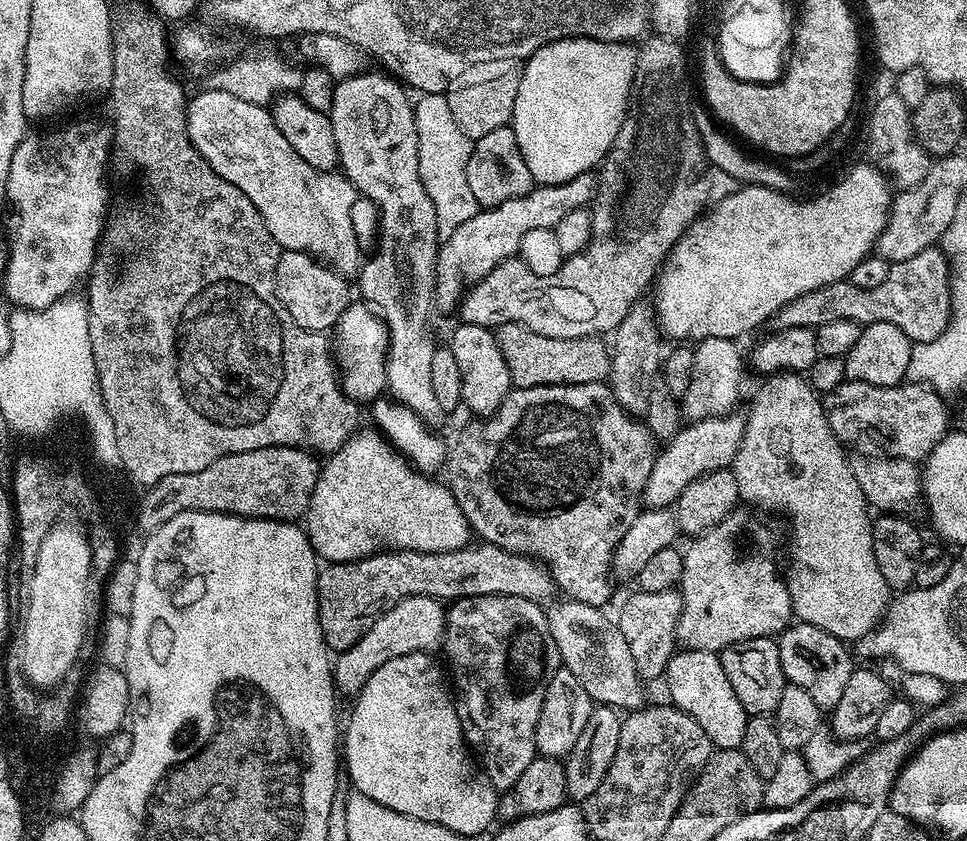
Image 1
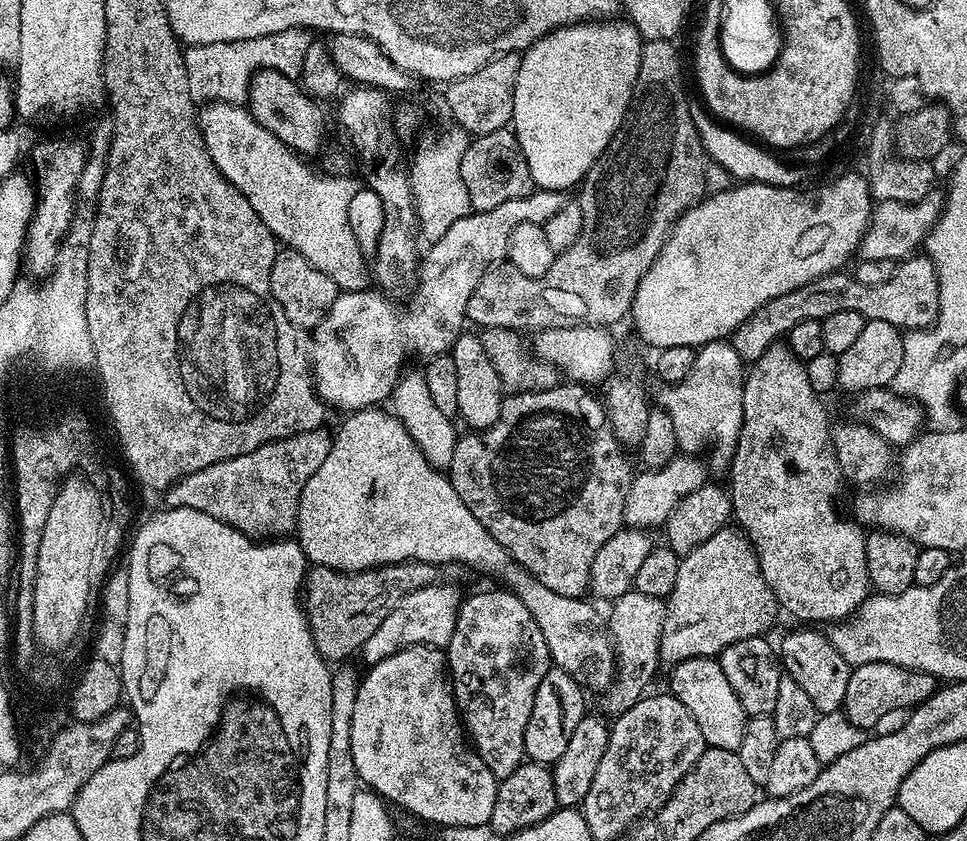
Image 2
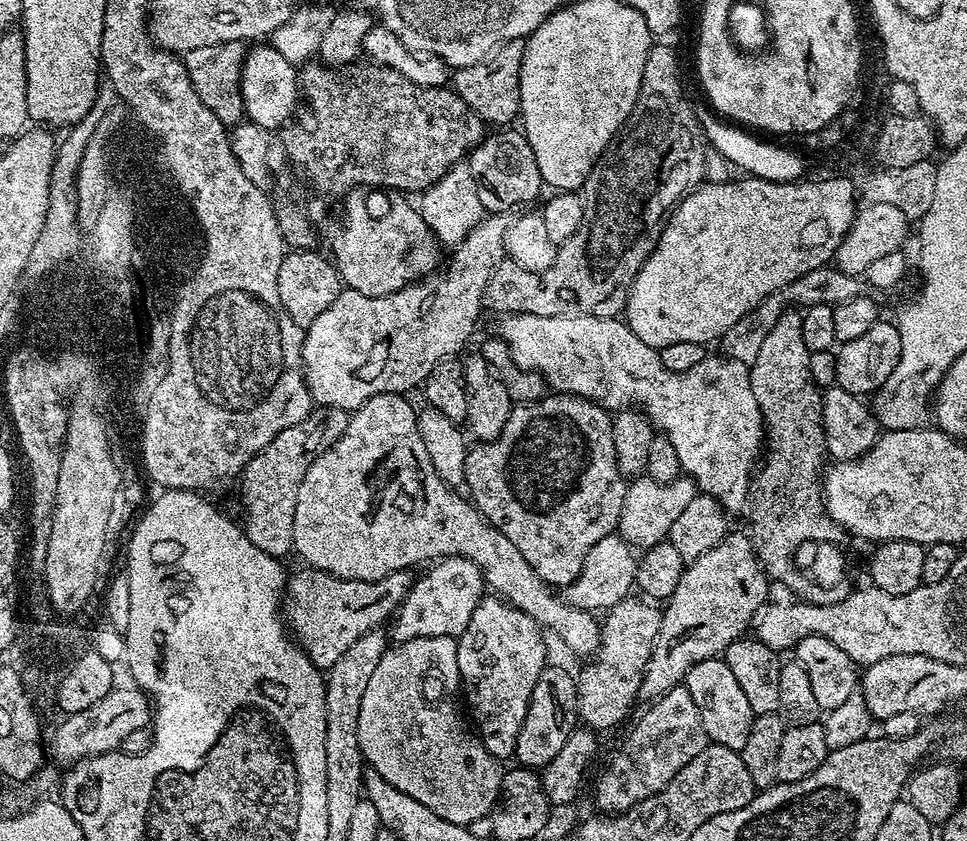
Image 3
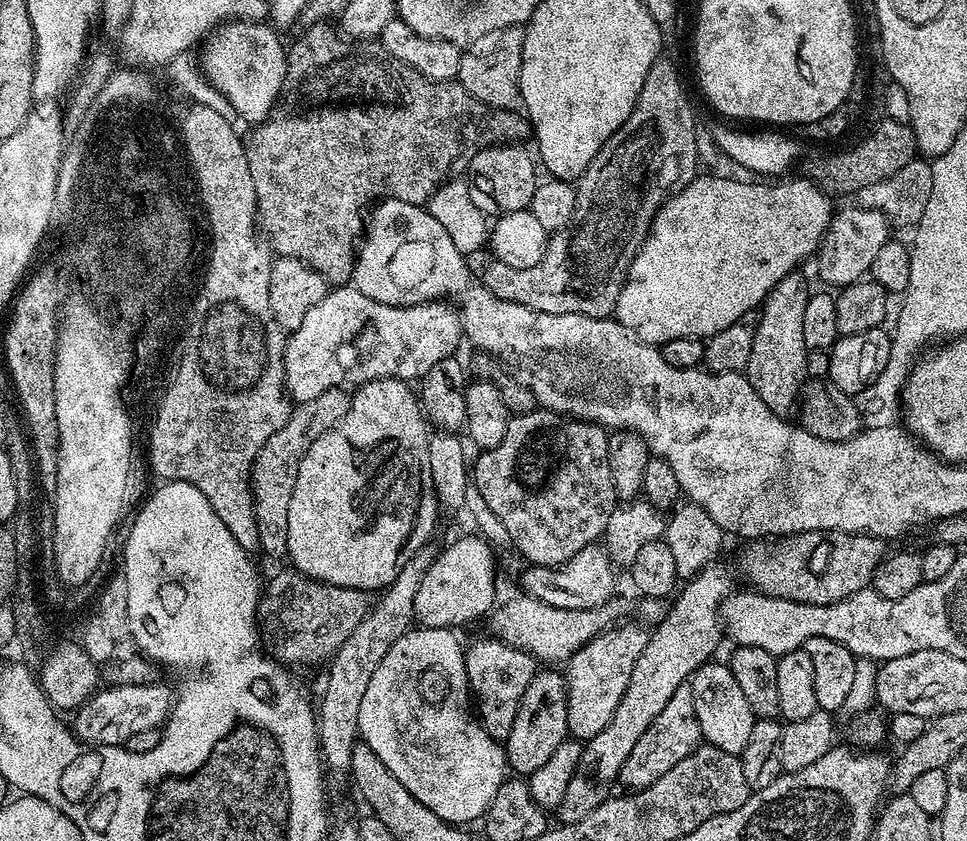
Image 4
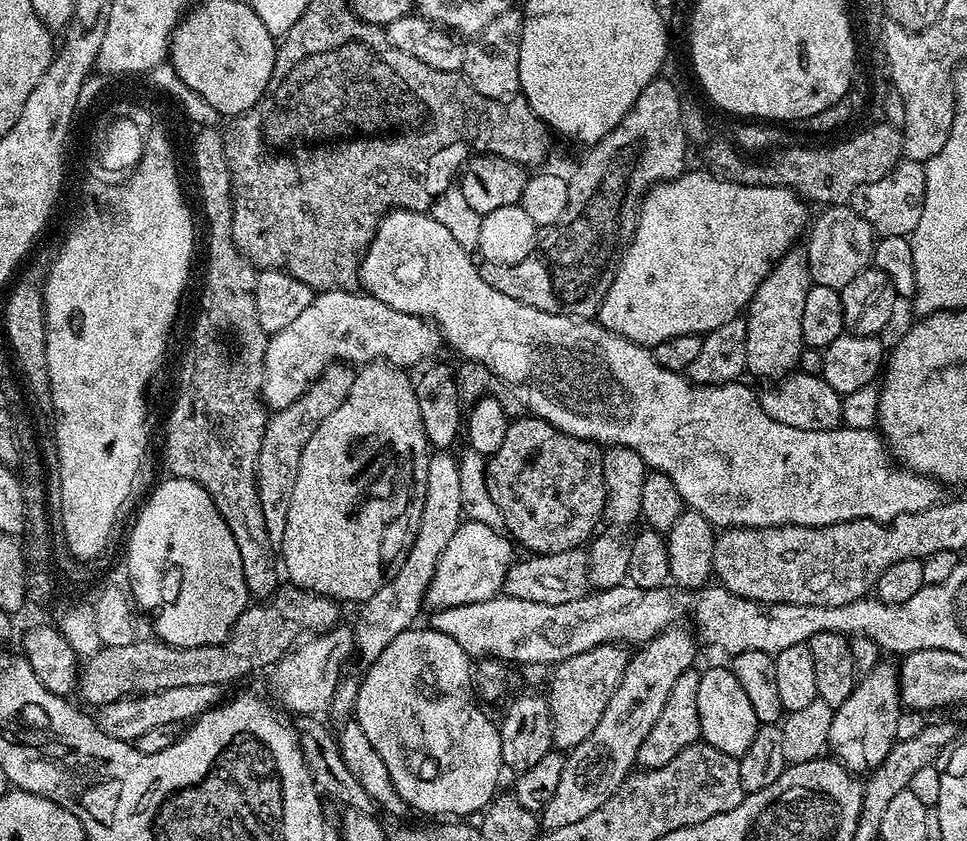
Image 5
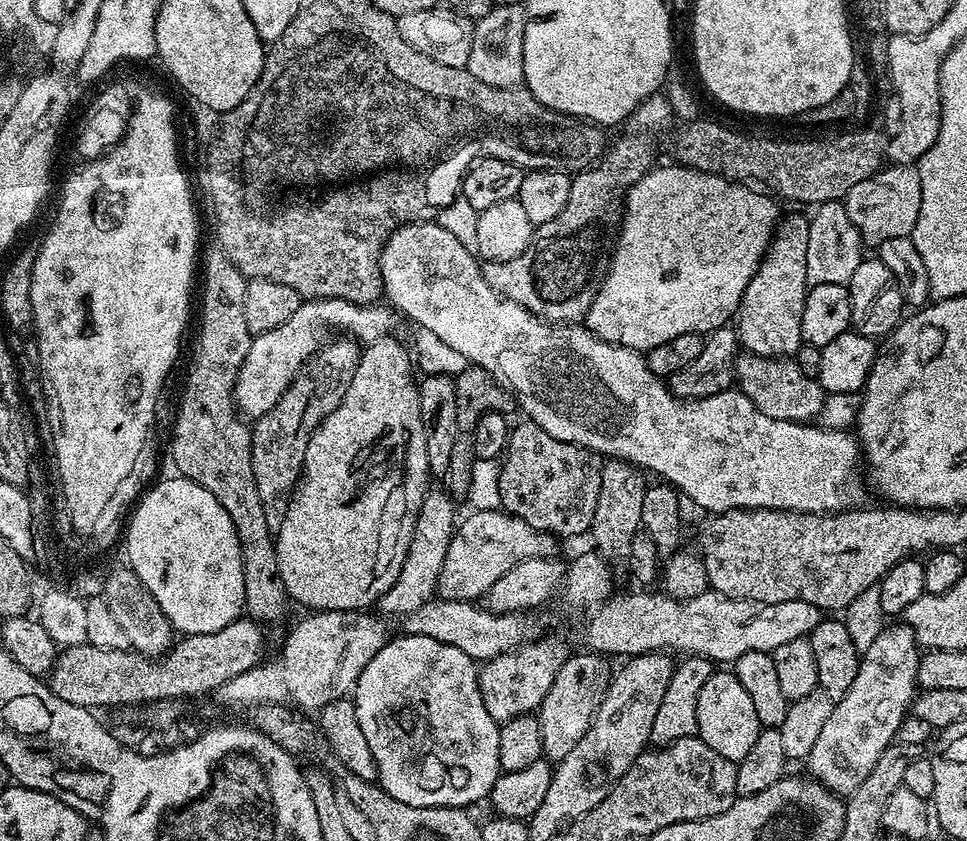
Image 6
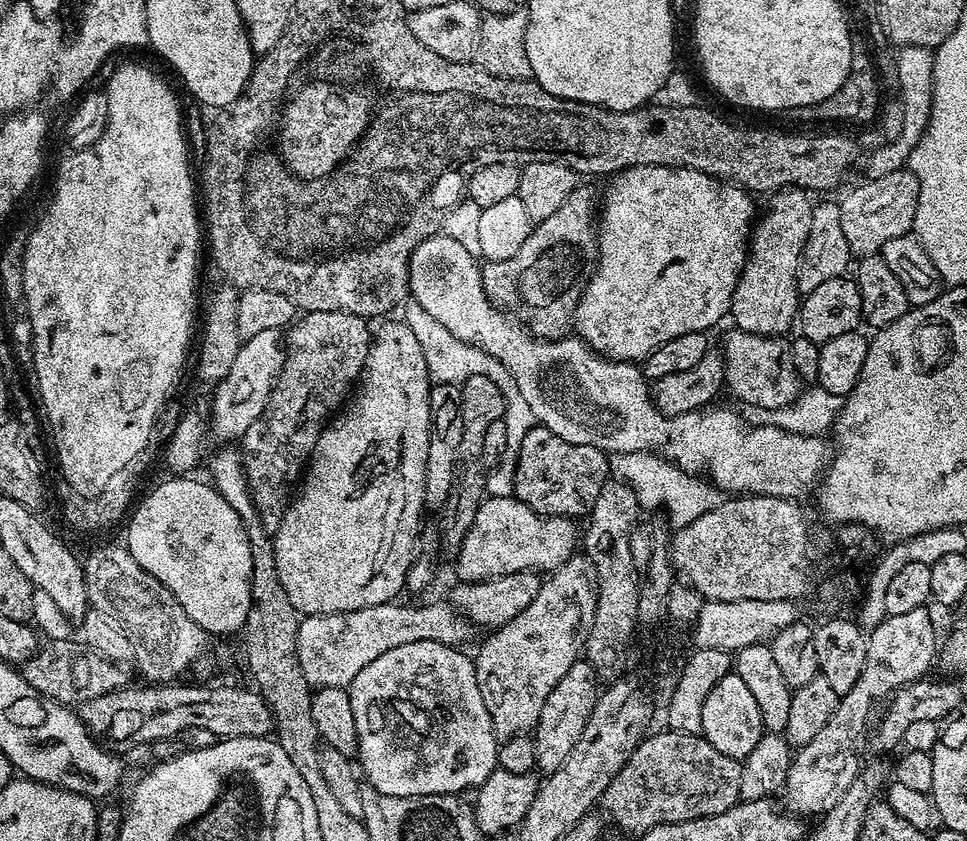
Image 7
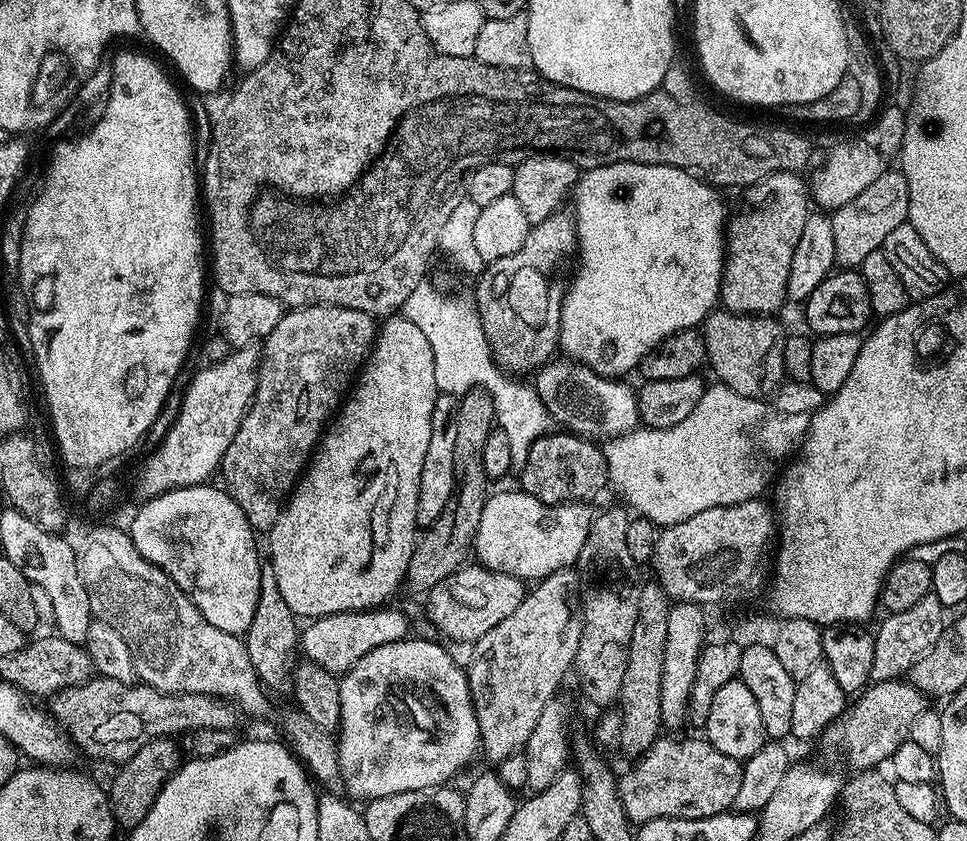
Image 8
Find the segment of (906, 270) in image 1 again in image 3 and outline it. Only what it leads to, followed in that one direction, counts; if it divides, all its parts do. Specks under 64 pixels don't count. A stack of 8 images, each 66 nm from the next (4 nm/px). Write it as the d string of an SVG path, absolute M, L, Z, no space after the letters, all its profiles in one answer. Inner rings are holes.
M825 266L815 268L806 274L802 274L792 284L787 284L785 288L779 288L774 294L762 298L754 310L750 310L726 334L722 334L718 341L719 355L734 362L742 362L751 366L754 358L758 358L758 350L762 350L762 342L766 342L766 334L778 322L778 318L789 306L799 306L801 309L809 308L815 304L831 304L833 306L842 302L850 302L850 298L861 295L862 284L857 277L851 276L841 271L835 266Z

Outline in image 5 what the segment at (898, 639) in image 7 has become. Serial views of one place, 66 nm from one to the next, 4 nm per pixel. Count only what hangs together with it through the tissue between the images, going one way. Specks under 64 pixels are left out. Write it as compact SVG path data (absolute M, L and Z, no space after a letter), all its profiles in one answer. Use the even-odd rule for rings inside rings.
M881 659L880 663L873 666L870 671L863 673L857 679L856 688L850 694L850 698L846 698L846 702L842 702L842 706L835 708L832 713L828 748L831 755L853 774L872 773L884 761L886 754L890 754L892 745L897 741L898 718L902 711L900 703L900 670L895 663L892 665L888 660L891 659Z

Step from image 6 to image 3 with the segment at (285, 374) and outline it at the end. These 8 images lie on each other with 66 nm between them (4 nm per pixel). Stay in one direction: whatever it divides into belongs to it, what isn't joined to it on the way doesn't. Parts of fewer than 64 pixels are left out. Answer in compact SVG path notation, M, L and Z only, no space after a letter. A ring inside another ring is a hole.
M485 215L480 224L474 226L474 230L470 230L470 234L466 234L466 238L462 238L462 242L451 249L452 257L449 258L448 265L446 265L446 260L443 267L433 272L431 276L425 276L424 279L417 280L415 284L407 284L405 288L399 288L396 292L391 292L385 296L367 296L366 294L358 294L351 290L341 290L334 303L326 310L322 310L322 314L318 314L318 318L314 318L312 324L307 325L304 334L304 345L302 346L300 363L304 365L304 380L308 384L308 393L312 395L313 401L317 405L326 408L341 408L351 414L363 406L371 396L377 396L386 392L408 394L411 393L411 388L419 389L423 385L424 379L430 374L430 370L434 370L434 366L438 366L438 362L463 353L465 351L463 348L467 346L468 339L471 338L472 331L476 328L476 319L480 316L486 282L490 282L490 274L494 274L494 270L500 265L500 261L505 259L504 239L506 238L506 230L509 223L510 220L507 215Z

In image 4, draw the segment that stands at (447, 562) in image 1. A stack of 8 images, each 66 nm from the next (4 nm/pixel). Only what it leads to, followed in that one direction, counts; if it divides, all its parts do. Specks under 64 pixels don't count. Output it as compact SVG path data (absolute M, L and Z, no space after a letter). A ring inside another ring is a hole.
M291 566L285 568L285 572L278 573L269 584L267 581L263 585L256 607L256 622L263 647L267 655L285 666L323 665L340 649L342 642L354 634L358 622L366 618L374 603L373 597L362 590L330 586Z

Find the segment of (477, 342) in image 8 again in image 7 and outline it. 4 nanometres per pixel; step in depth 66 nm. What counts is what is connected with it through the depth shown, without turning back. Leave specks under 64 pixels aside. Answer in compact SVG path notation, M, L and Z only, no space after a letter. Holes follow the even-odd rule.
M415 301L407 304L409 305L402 313L402 318L410 326L414 338L422 348L429 381L459 386L466 382L466 378L474 378L474 374L482 374L498 386L502 397L502 418L506 422L506 450L502 454L498 468L499 471L504 471L504 474L512 473L516 468L516 459L518 458L518 450L522 446L522 438L534 426L532 411L530 406L526 406L526 398L522 398L522 394L518 394L518 386L512 381L512 376L506 370L506 366L502 366L500 360L494 359L493 356L486 354L481 348L474 347L473 344L467 344L454 338L450 334L450 330L446 330L446 326L434 322L434 318L422 310Z

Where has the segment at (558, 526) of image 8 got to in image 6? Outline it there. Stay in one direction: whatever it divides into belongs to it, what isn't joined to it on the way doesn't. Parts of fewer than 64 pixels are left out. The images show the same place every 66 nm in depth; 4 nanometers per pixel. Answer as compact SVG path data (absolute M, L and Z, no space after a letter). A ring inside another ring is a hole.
M493 508L472 512L466 520L461 519L457 523L450 550L446 550L446 562L442 562L442 574L438 578L439 599L479 601L487 597L490 586L494 586L506 570L518 566L518 562L526 562L526 558L531 556L546 558L557 555L557 537L534 530L526 526L522 518Z

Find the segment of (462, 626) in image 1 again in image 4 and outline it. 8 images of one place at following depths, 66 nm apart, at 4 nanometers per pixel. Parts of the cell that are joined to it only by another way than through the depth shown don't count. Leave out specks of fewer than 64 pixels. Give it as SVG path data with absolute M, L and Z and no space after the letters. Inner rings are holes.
M485 634L481 640L465 647L464 661L468 691L480 725L496 740L507 741L510 726L514 726L514 714L518 714L518 706L522 702L522 694L526 694L526 686L530 686L538 671L536 657L520 648L512 649L508 644L501 644L495 636Z

